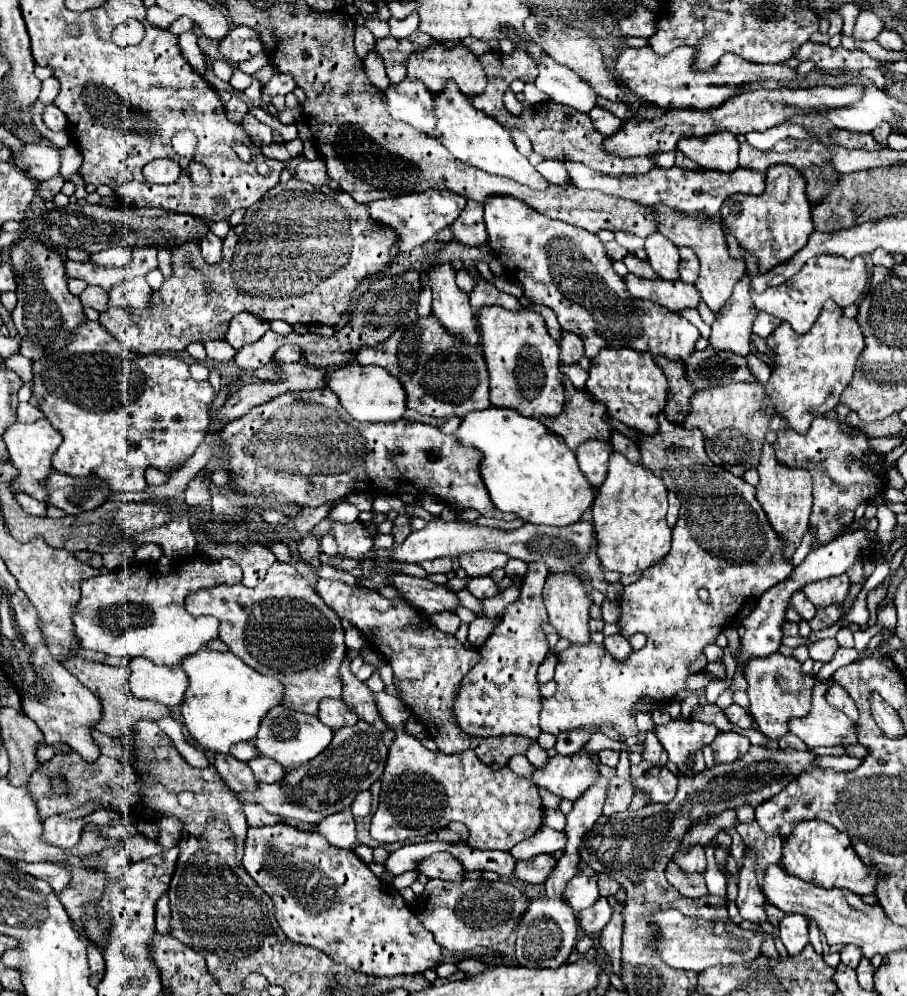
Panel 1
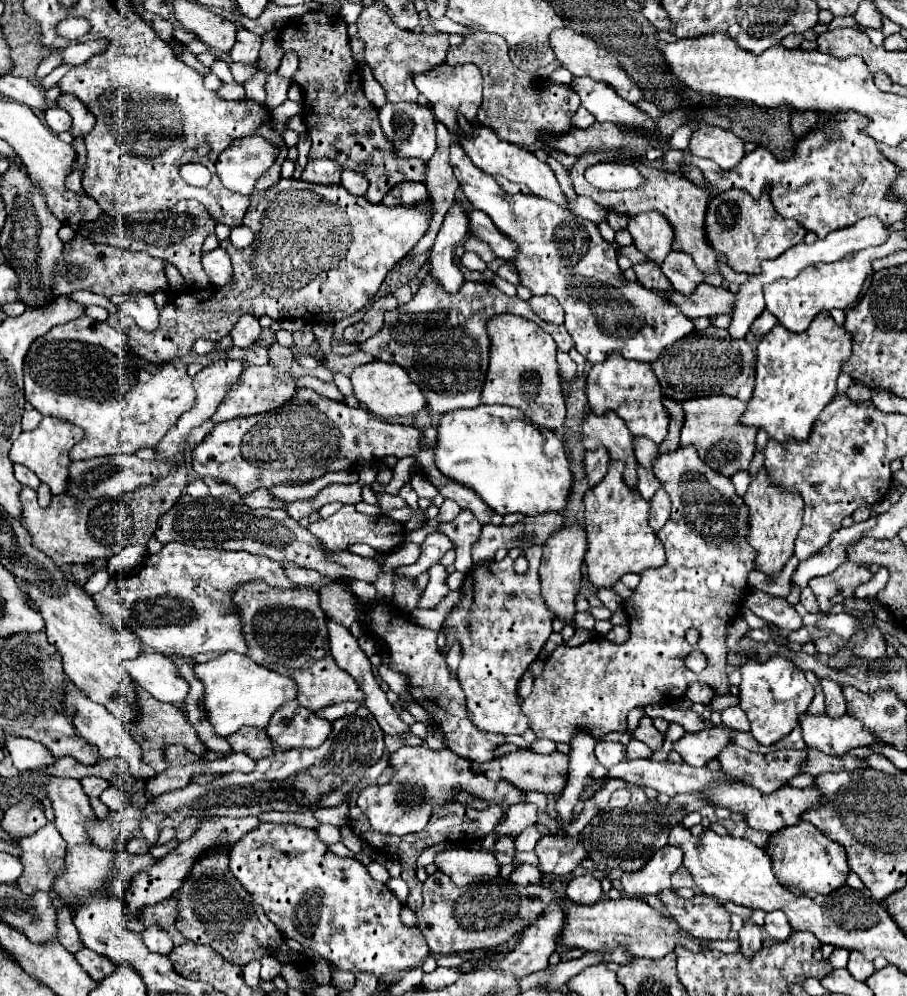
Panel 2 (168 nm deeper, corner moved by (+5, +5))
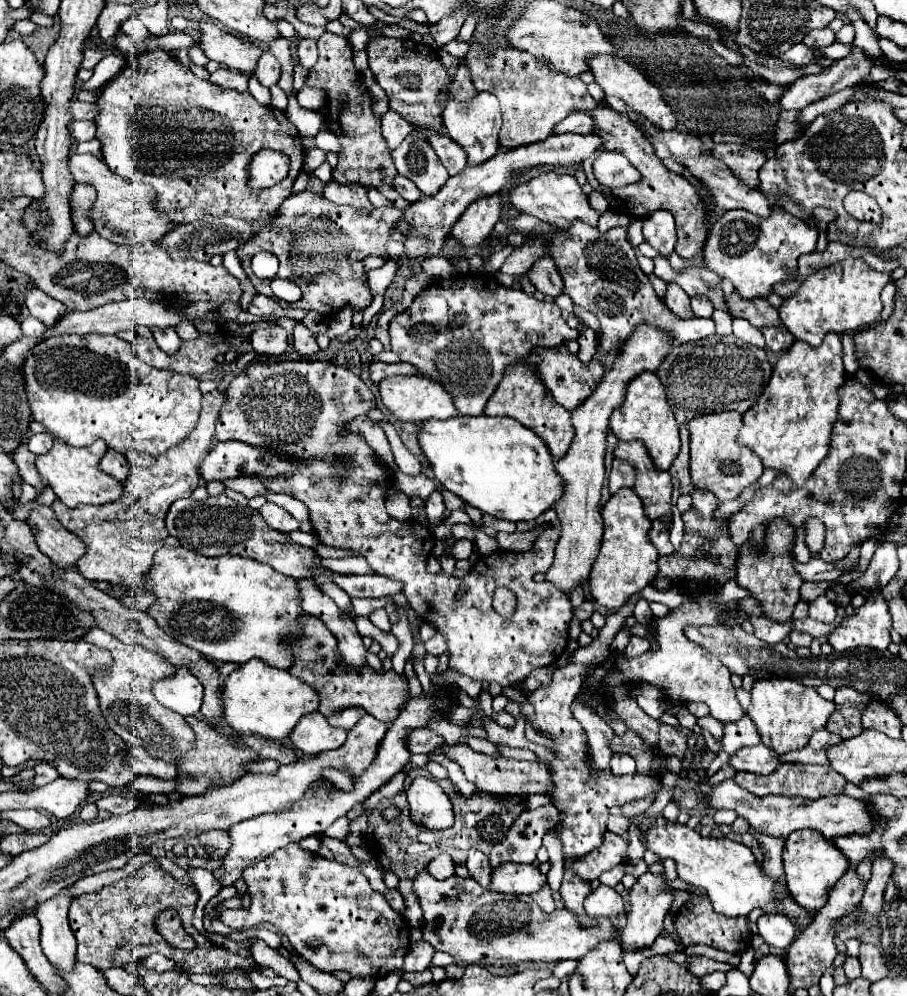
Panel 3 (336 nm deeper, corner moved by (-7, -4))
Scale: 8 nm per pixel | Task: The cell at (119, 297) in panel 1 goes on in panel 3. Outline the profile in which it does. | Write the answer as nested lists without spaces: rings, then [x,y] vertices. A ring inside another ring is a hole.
[[[152,327],[150,331],[152,331],[158,347],[164,349],[164,353],[176,353],[176,349],[180,345],[180,337],[174,327]]]

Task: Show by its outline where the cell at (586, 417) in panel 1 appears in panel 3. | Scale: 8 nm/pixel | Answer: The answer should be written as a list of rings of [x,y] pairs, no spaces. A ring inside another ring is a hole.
[[[618,441],[614,447],[614,457],[628,461],[634,467],[634,471],[636,471],[634,491],[644,503],[646,517],[662,519],[668,525],[672,525],[670,473],[654,467],[642,441],[632,441],[632,443]]]

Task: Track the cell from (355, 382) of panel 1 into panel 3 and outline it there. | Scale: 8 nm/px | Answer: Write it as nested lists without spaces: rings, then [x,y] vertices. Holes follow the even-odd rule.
[[[422,375],[386,377],[378,383],[378,389],[380,389],[380,399],[386,405],[386,409],[400,421],[424,423],[428,419],[450,419],[458,415],[458,411],[454,411],[450,395],[442,389],[442,385],[434,385],[434,381],[426,381],[426,377]]]

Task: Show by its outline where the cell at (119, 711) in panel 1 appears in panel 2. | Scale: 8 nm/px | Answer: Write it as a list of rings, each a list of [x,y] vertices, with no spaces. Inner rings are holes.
[[[136,688],[136,692],[138,692],[138,704],[140,704],[140,710],[142,710],[142,718],[132,728],[130,734],[142,746],[142,760],[146,764],[150,764],[158,774],[164,772],[168,768],[166,758],[164,758],[164,748],[170,746],[170,744],[180,744],[186,750],[190,750],[192,754],[196,754],[196,756],[204,756],[206,754],[206,746],[198,740],[198,736],[194,732],[194,726],[190,724],[190,720],[186,718],[186,714],[178,706],[166,704],[166,702],[160,702],[160,700],[154,700],[142,688]]]

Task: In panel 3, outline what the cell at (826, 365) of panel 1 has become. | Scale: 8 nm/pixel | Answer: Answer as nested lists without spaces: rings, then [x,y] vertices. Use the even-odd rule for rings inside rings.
[[[828,333],[818,347],[808,347],[804,341],[794,341],[786,353],[774,365],[772,377],[754,403],[752,409],[744,413],[744,427],[738,433],[738,443],[750,447],[764,463],[764,467],[772,467],[776,471],[786,473],[796,485],[804,485],[812,471],[824,461],[828,455],[828,443],[832,435],[832,425],[838,417],[840,407],[840,389],[846,385],[846,369],[842,365],[844,347],[838,333]]]

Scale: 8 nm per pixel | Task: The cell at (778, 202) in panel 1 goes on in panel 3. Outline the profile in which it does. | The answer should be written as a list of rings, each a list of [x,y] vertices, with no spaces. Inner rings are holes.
[[[736,209],[720,215],[710,229],[704,245],[704,263],[706,269],[730,279],[744,299],[754,299],[768,295],[774,283],[784,281],[784,267],[796,269],[798,259],[816,249],[816,241],[818,229],[814,225],[782,209],[774,209],[766,219],[746,209]]]

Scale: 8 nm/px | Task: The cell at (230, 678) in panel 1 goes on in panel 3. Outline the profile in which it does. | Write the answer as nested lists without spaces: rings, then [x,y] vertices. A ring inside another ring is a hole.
[[[250,659],[226,677],[222,687],[222,703],[224,719],[234,733],[284,739],[302,715],[318,709],[320,699],[310,685],[292,677],[286,669],[268,667],[264,661]]]

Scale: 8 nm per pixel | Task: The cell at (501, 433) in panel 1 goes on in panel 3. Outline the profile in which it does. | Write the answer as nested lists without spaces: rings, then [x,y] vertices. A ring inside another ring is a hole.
[[[452,417],[446,421],[426,421],[420,429],[420,447],[428,457],[434,477],[444,489],[456,493],[464,503],[506,521],[534,521],[544,511],[552,509],[564,493],[564,479],[554,467],[554,455],[540,435],[526,429],[512,417]]]

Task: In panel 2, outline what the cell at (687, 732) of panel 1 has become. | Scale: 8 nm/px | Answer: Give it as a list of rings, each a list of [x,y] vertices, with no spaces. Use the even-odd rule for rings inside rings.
[[[714,726],[714,728],[704,728],[696,734],[686,732],[674,744],[674,750],[684,758],[686,764],[706,766],[710,760],[718,756],[718,752],[722,752],[722,748],[730,744],[732,744],[732,734],[722,726]]]

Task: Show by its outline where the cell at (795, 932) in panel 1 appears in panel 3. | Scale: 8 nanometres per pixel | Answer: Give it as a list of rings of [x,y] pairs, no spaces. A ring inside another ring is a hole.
[[[772,913],[772,915],[762,915],[758,919],[758,935],[770,947],[786,949],[794,941],[796,929],[794,925],[790,925],[790,921],[786,921],[786,917],[782,917],[780,913]]]

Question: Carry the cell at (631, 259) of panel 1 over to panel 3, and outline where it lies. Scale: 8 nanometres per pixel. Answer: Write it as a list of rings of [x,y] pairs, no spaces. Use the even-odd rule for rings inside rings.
[[[670,283],[666,287],[666,297],[664,303],[680,317],[692,317],[692,307],[690,307],[690,297],[684,293],[682,287],[678,287],[676,283]]]

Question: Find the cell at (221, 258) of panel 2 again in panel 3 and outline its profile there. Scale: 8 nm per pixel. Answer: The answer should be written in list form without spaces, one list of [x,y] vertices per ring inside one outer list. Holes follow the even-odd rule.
[[[256,293],[248,305],[248,311],[252,315],[272,315],[276,313],[278,317],[290,317],[290,319],[296,319],[296,321],[302,321],[306,313],[302,313],[302,309],[282,309],[274,299],[262,295],[262,293]]]

